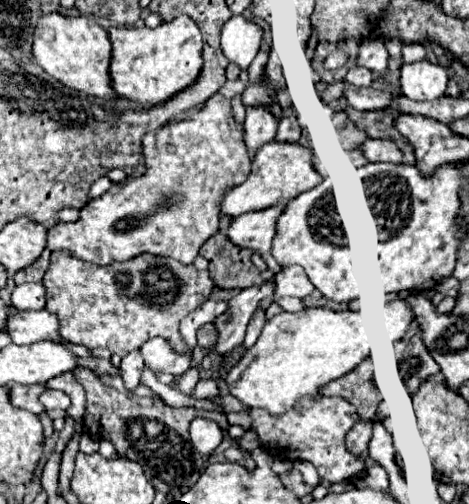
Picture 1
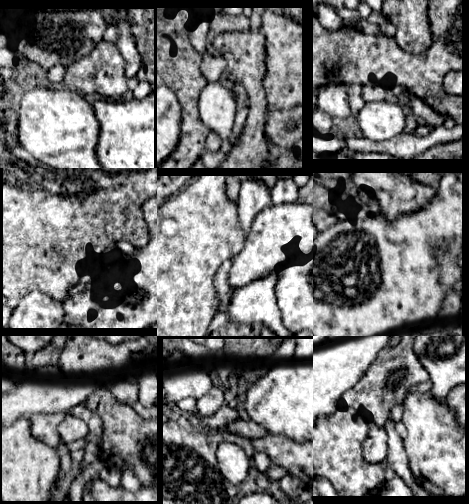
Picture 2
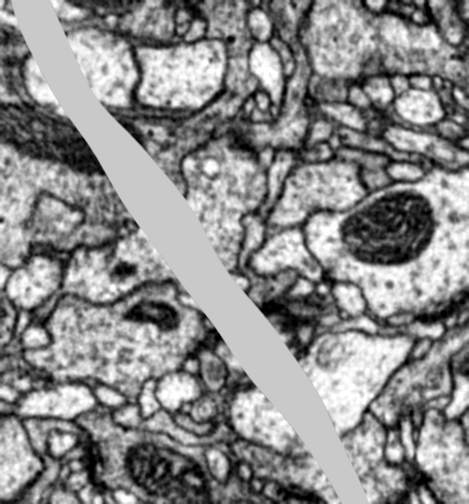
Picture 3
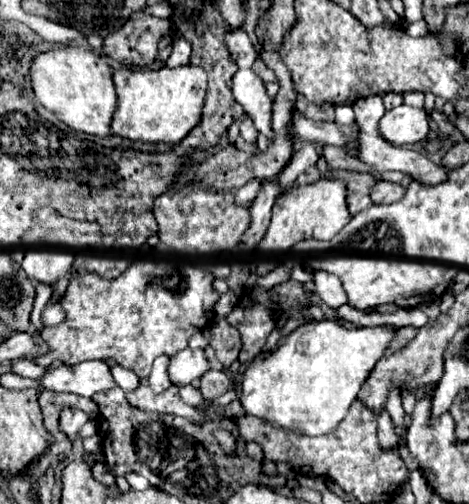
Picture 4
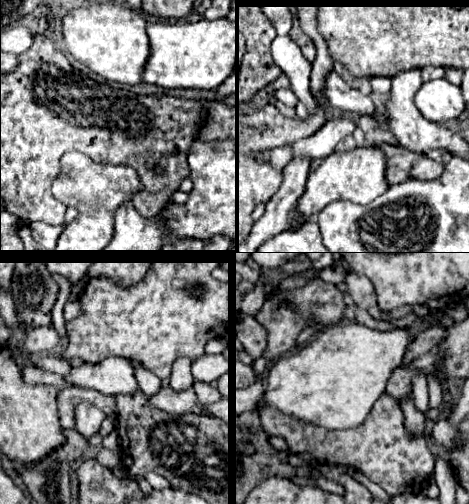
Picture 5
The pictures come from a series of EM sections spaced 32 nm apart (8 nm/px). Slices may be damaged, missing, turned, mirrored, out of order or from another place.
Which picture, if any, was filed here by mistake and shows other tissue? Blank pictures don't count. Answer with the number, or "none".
none

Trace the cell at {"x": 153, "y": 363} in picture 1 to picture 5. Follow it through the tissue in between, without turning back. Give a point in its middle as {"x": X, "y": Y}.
{"x": 209, "y": 368}

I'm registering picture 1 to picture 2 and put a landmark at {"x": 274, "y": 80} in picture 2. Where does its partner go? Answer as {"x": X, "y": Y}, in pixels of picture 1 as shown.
{"x": 320, "y": 15}

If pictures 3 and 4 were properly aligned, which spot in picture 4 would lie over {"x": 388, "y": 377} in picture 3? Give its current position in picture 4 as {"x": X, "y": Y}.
{"x": 375, "y": 366}

